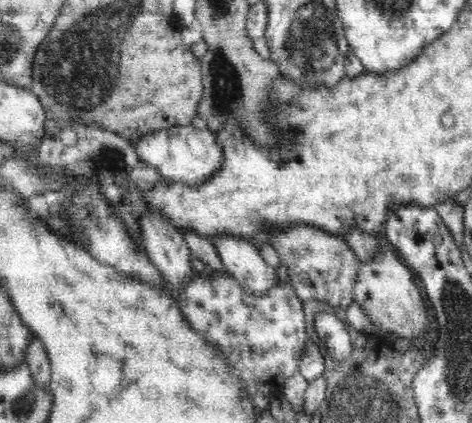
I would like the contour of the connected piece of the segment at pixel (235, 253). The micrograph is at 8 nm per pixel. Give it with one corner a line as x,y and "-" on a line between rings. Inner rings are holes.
218,235
212,243
225,269
248,293
263,295
280,282
274,265
266,263
250,241

